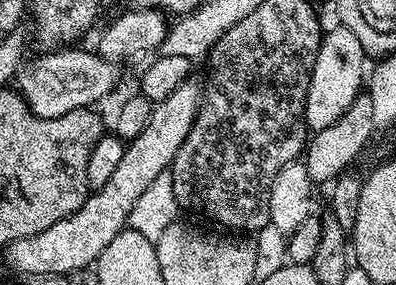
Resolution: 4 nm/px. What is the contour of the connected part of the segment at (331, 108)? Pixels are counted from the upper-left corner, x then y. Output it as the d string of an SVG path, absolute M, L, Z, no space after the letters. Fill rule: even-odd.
M337 23L334 26L330 33L328 30L322 36L305 100L305 128L313 133L323 131L323 127L331 127L331 123L335 123L335 119L339 119L339 115L343 115L343 111L355 103L367 81L367 58L363 43L355 39L355 31L346 25Z

